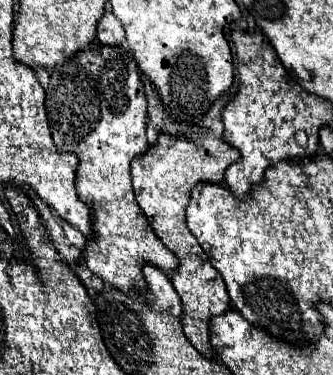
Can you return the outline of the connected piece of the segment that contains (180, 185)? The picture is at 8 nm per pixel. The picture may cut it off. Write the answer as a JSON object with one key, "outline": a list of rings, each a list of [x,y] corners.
{"outline":[[[190,133],[188,139],[174,139],[170,135],[160,135],[158,145],[154,149],[148,149],[146,155],[138,157],[132,161],[132,181],[134,181],[134,195],[136,201],[140,205],[140,209],[144,211],[148,223],[152,225],[154,233],[158,235],[158,239],[162,239],[162,243],[178,257],[180,267],[172,277],[172,285],[178,291],[180,299],[182,299],[182,307],[184,307],[184,333],[188,337],[188,341],[206,357],[206,359],[216,359],[216,351],[210,343],[210,317],[212,315],[222,315],[230,311],[230,297],[226,291],[226,285],[220,277],[220,273],[212,267],[210,259],[206,257],[204,249],[200,247],[200,243],[194,239],[194,235],[188,231],[186,225],[186,205],[190,203],[190,191],[200,185],[200,183],[212,183],[212,185],[222,185],[224,183],[224,173],[226,169],[234,163],[240,161],[240,153],[228,145],[222,139],[216,139],[212,133],[204,133],[204,135],[194,135]]]}

